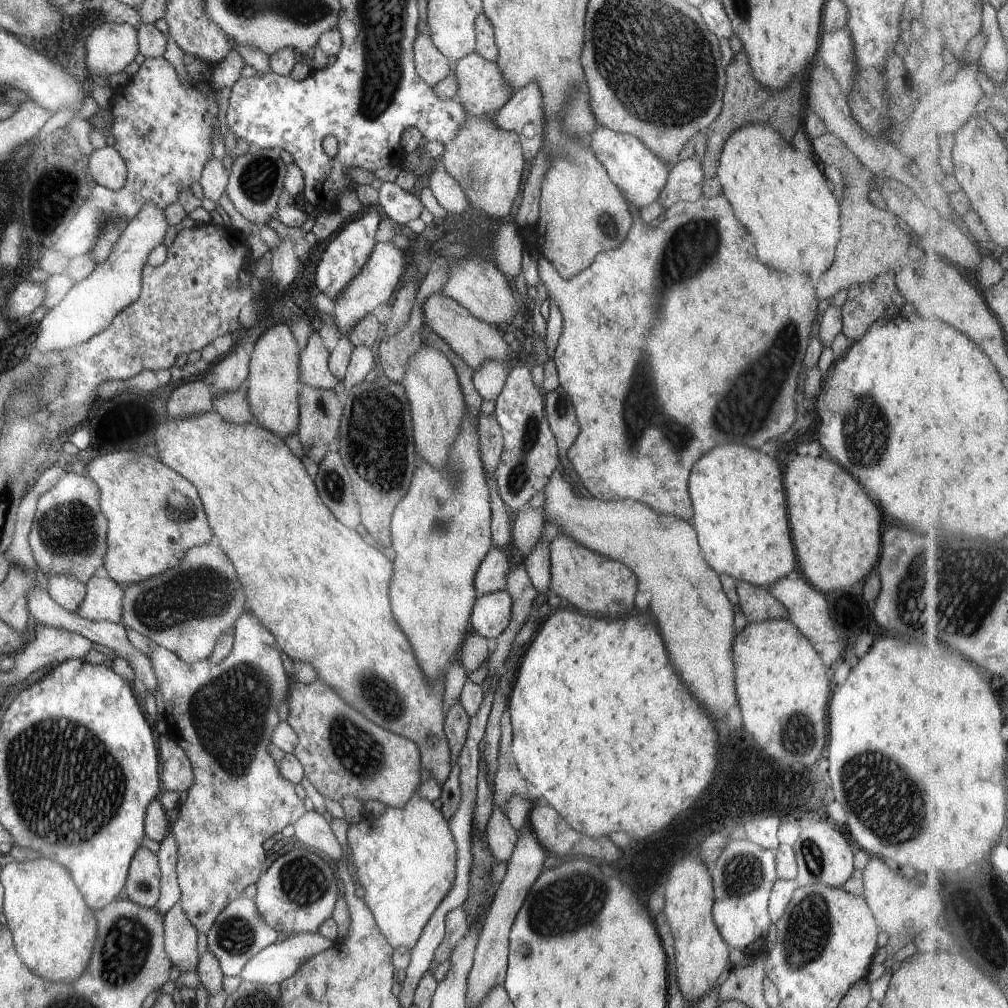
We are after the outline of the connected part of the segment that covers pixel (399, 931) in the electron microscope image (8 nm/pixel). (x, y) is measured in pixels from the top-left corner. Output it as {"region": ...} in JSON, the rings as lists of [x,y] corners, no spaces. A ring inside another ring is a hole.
{"region":[[[415,791],[403,808],[385,806],[379,816],[373,816],[363,809],[359,822],[348,826],[346,840],[351,864],[357,872],[355,882],[363,888],[362,899],[371,911],[377,928],[393,949],[398,946],[413,948],[437,904],[445,898],[455,880],[456,846],[448,822],[443,819],[439,809],[435,809]]]}

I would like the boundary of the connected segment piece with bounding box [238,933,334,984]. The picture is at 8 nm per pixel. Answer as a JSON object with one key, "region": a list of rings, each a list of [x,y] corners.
{"region":[[[295,933],[295,936],[288,936],[281,942],[274,942],[265,948],[256,952],[245,962],[238,976],[241,981],[247,981],[253,984],[265,982],[265,984],[278,984],[285,978],[289,978],[301,962],[309,960],[322,950],[327,950],[334,942],[323,938],[320,934]]]}

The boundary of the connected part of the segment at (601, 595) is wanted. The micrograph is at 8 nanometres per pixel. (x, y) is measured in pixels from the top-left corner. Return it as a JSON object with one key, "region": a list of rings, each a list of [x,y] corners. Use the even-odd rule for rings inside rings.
{"region":[[[563,532],[553,538],[549,550],[549,593],[567,600],[578,611],[607,619],[629,614],[633,610],[635,576],[633,572],[629,572],[629,568],[577,544]]]}

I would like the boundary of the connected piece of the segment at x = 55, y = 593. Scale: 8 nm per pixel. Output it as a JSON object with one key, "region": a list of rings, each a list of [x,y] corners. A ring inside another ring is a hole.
{"region":[[[47,576],[47,592],[51,600],[63,610],[76,614],[79,602],[84,599],[86,585],[73,576]]]}

